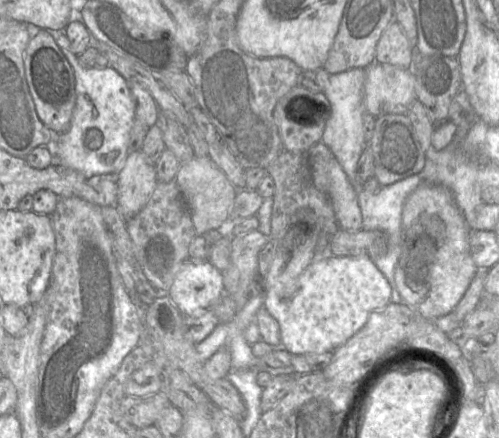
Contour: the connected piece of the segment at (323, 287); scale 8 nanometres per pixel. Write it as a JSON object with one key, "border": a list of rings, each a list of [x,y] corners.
{"border":[[[328,254],[317,257],[295,279],[266,289],[264,307],[279,323],[281,346],[291,354],[306,354],[334,351],[363,327],[371,312],[384,308],[390,302],[391,287],[368,255]]]}

